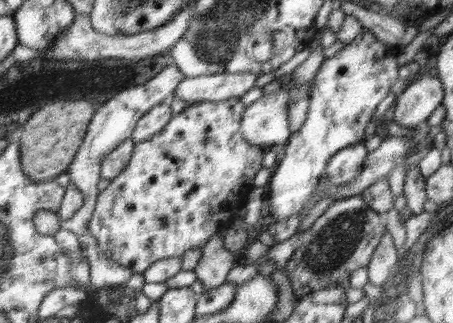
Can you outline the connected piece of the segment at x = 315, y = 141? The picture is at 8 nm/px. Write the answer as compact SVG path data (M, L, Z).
M362 27L362 32L348 42L345 47L334 57L326 58L317 74L314 76L310 87L309 106L304 126L290 135L286 142L284 157L277 162L268 182L267 197L270 202L269 212L275 221L282 221L303 209L310 199L315 185L319 185L321 176L329 159L348 145L352 145L364 138L364 129L371 121L378 105L390 91L390 87L398 78L398 64L394 57L389 56L398 53L392 50L372 36L372 31Z

